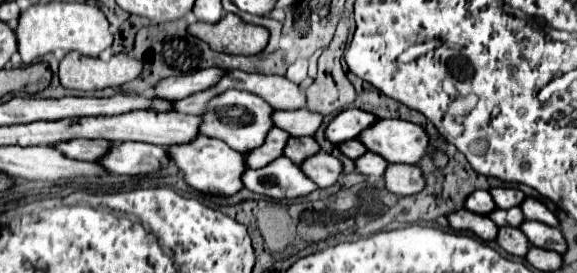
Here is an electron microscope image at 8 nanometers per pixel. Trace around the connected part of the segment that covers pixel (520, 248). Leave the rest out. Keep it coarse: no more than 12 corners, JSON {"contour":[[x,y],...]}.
{"contour":[[501,227],[497,243],[509,255],[525,257],[529,239],[515,227]]}

